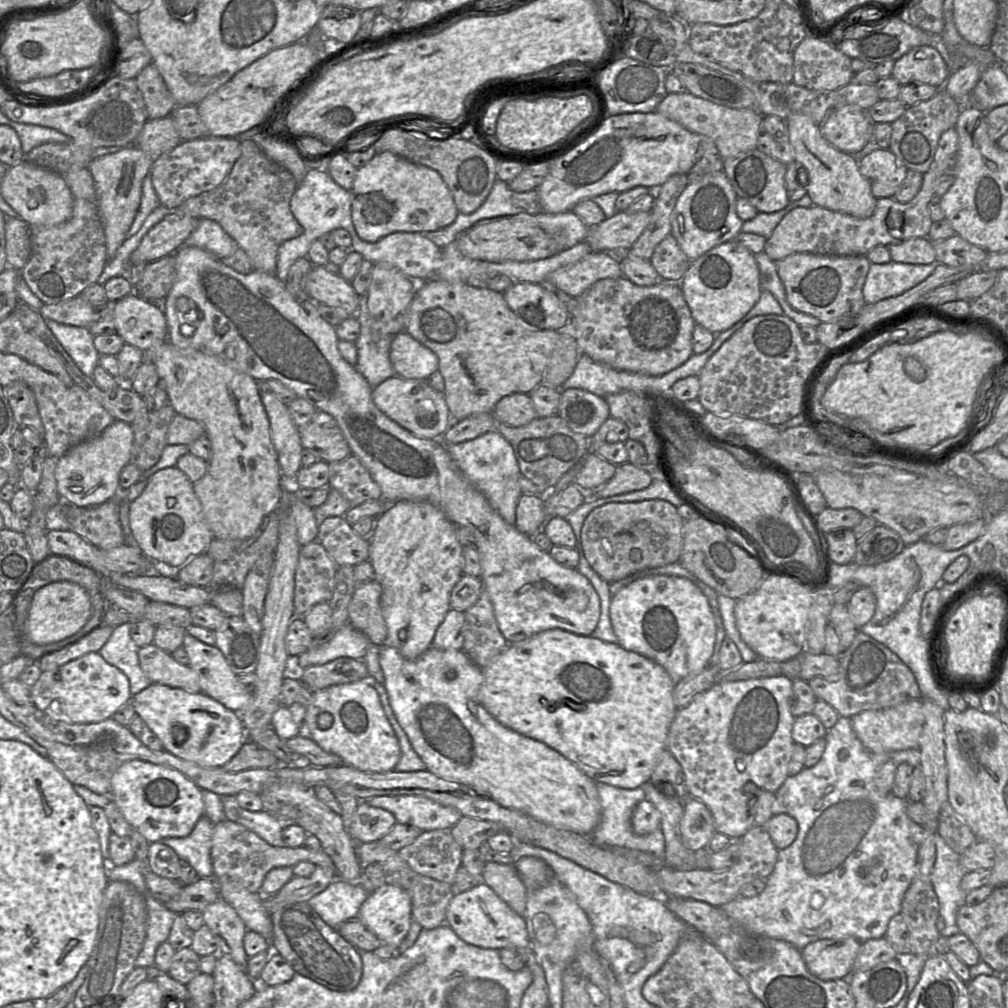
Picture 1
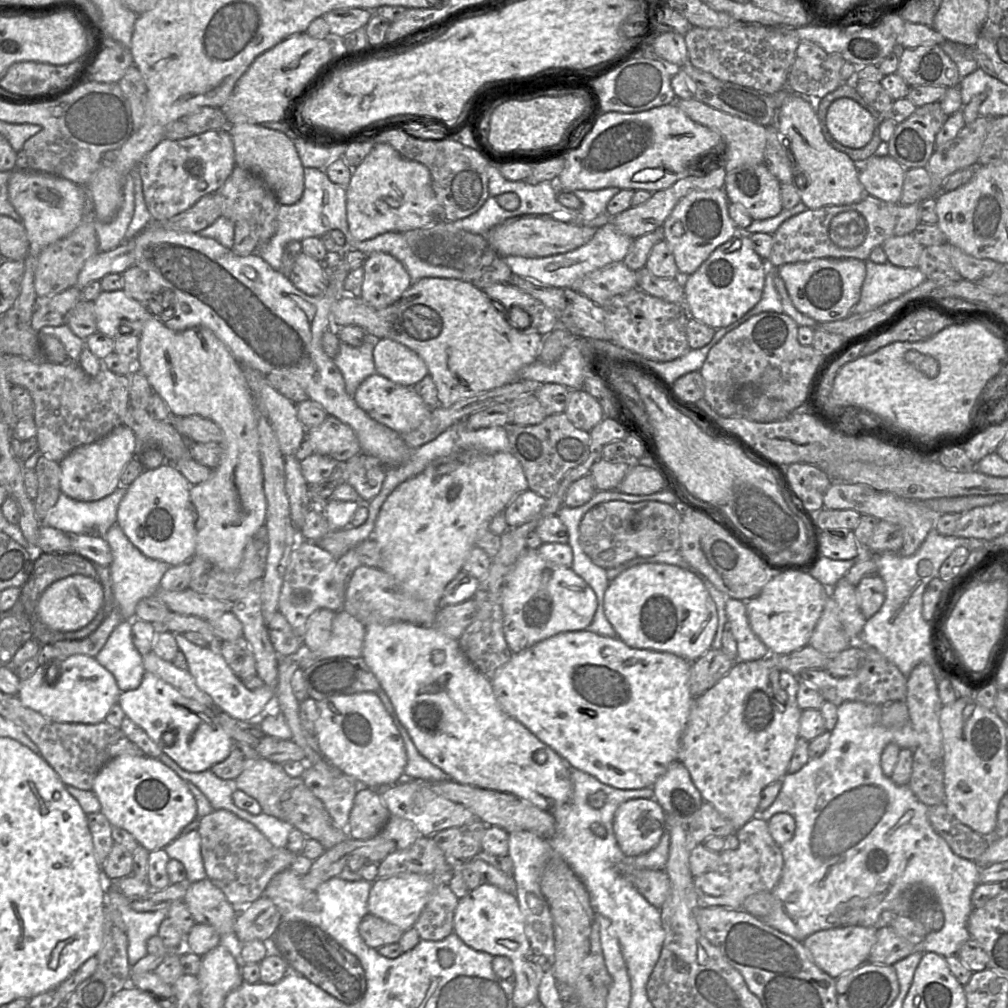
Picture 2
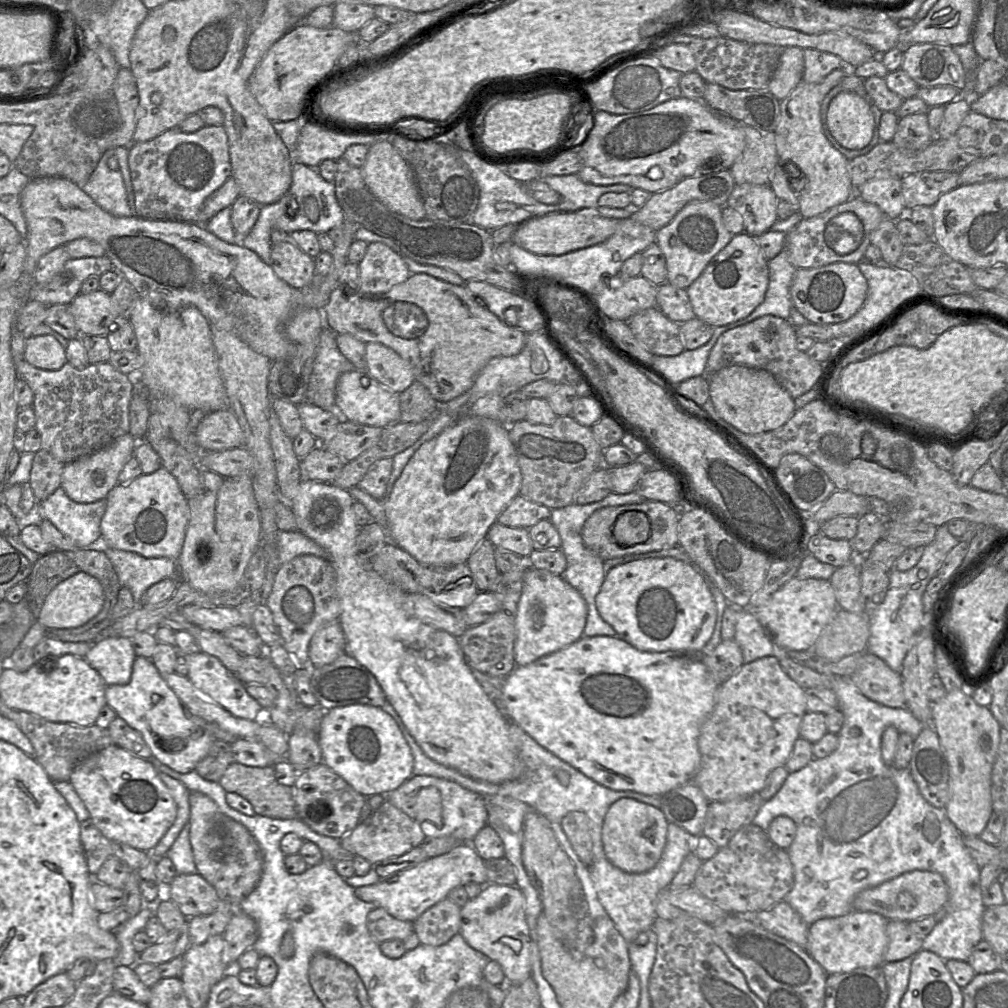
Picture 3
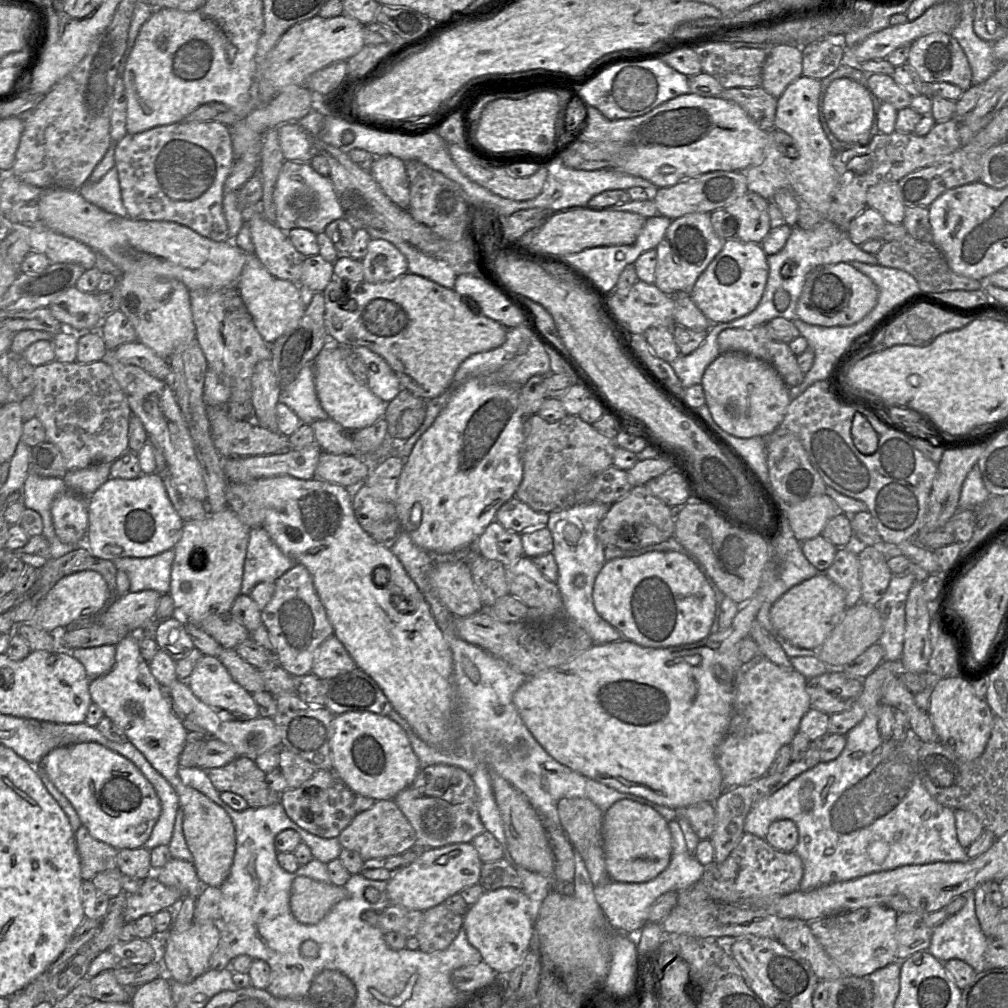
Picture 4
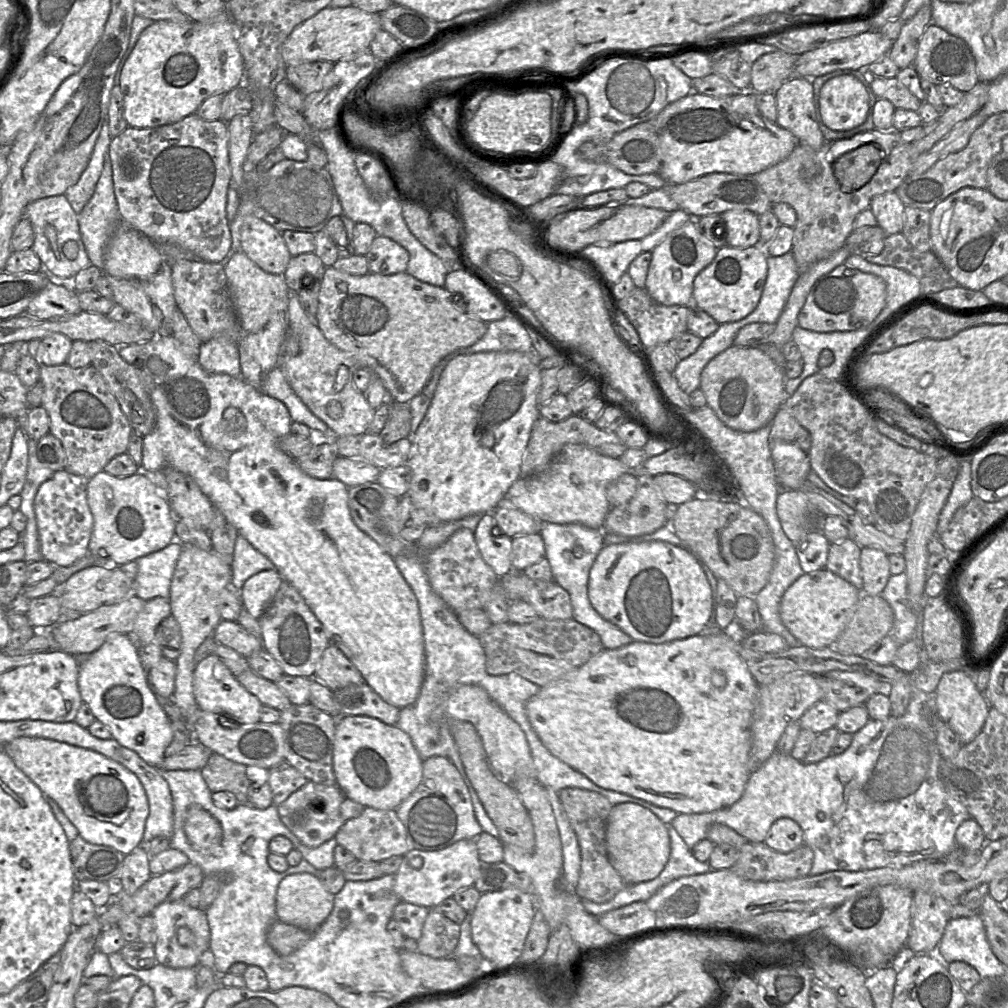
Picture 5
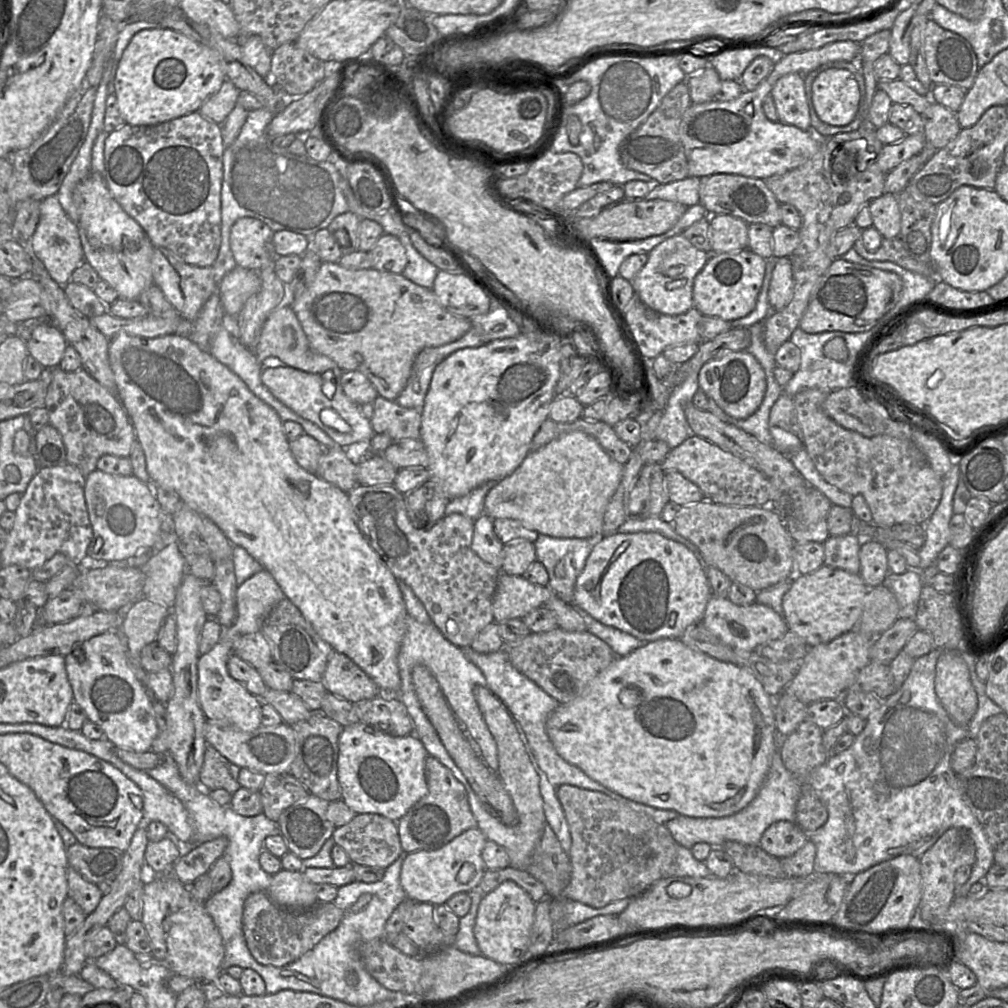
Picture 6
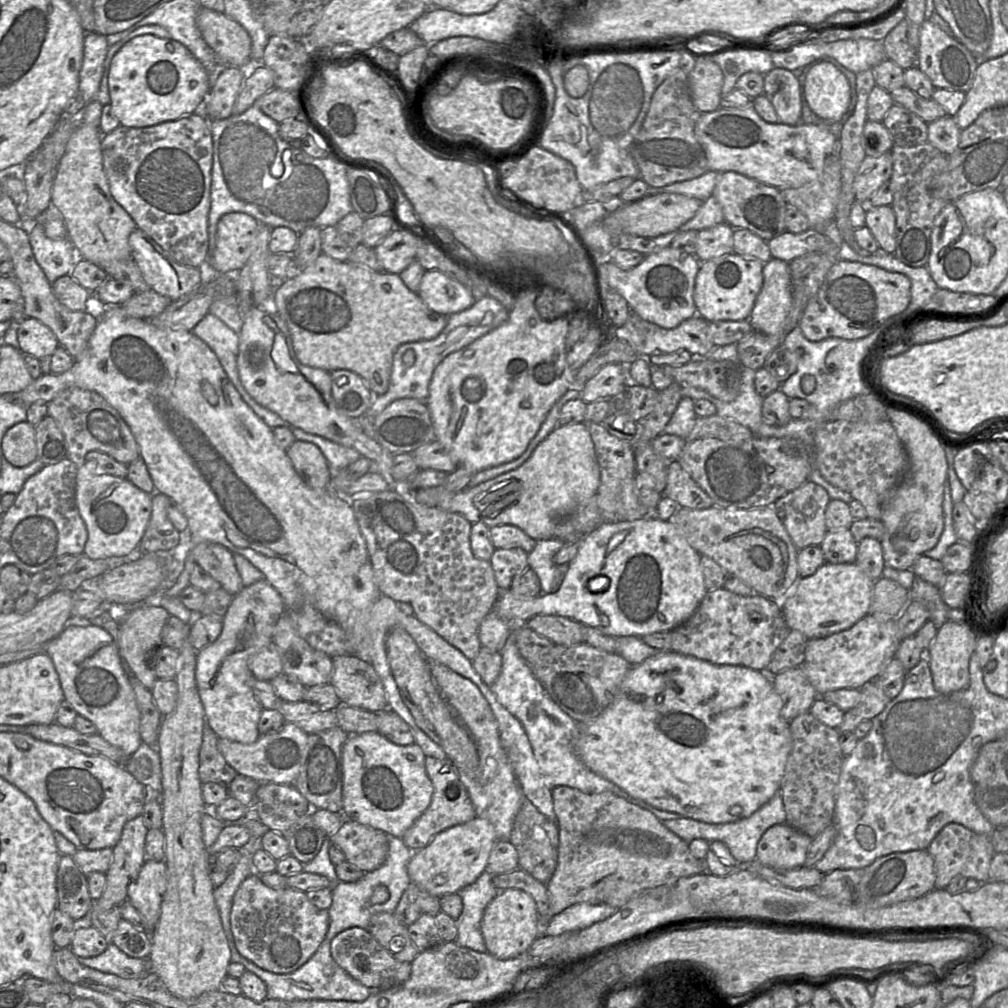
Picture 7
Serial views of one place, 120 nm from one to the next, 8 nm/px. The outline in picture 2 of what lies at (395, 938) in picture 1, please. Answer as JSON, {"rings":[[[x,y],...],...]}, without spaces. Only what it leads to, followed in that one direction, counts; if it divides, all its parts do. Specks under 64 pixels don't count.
{"rings":[[[401,873],[385,878],[378,877],[372,882],[369,892],[369,913],[406,931],[414,926],[438,883],[439,879],[418,873]]]}

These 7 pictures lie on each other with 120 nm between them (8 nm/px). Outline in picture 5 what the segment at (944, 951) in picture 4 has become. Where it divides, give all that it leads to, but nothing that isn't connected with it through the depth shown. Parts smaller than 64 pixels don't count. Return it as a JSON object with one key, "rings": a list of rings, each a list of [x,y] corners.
{"rings":[[[979,911],[970,917],[948,921],[936,955],[945,964],[966,962],[978,971],[981,978],[1000,976],[1007,970],[991,949]]]}

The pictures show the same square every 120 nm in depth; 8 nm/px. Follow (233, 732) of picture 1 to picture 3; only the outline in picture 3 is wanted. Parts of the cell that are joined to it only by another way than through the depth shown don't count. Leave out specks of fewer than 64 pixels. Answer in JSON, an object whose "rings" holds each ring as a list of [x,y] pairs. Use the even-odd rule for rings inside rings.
{"rings":[[[136,655],[130,681],[124,685],[107,685],[105,697],[107,705],[114,709],[117,716],[141,733],[152,755],[178,773],[192,772],[208,755],[216,739],[208,730],[207,722],[191,714],[181,703],[151,659]],[[163,738],[170,742],[162,745],[160,739]]]}

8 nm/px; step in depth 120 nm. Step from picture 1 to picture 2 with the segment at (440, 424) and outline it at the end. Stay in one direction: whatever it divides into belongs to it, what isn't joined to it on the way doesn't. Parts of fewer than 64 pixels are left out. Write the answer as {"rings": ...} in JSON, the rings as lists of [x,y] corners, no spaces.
{"rings":[[[377,373],[367,377],[360,384],[354,392],[353,398],[357,405],[373,420],[400,434],[418,428],[433,409],[426,405],[413,387],[396,384]]]}

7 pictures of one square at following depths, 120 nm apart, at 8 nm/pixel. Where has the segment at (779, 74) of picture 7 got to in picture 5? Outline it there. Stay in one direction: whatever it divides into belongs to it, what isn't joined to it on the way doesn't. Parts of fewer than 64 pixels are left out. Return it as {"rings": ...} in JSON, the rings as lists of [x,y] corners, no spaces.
{"rings":[[[790,78],[775,93],[776,124],[789,130],[799,140],[814,150],[825,143],[814,108],[812,82],[806,78]]]}

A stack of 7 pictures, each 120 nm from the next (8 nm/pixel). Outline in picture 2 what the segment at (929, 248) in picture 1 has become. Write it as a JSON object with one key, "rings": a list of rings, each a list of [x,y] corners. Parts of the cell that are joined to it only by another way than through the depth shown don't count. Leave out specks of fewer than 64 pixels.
{"rings":[[[912,234],[888,238],[881,246],[889,263],[905,268],[915,268],[924,249]]]}

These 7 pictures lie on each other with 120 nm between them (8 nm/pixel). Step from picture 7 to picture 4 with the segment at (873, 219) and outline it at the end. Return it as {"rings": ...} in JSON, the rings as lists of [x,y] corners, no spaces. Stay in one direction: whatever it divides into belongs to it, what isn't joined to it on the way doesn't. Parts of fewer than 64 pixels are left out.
{"rings":[[[881,182],[869,188],[867,207],[878,211],[887,223],[902,224],[906,207],[901,201],[898,182]]]}

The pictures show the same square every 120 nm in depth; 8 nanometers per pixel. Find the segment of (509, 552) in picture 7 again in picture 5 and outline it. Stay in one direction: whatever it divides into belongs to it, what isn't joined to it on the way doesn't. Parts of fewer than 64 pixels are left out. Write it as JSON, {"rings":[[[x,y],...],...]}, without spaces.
{"rings":[[[540,533],[518,535],[512,539],[512,571],[522,572],[545,556],[545,545]]]}

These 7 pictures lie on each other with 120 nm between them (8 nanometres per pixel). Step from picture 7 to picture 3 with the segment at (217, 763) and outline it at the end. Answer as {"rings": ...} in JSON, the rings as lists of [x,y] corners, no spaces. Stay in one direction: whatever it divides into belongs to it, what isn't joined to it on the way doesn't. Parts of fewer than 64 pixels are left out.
{"rings":[[[234,762],[228,766],[219,784],[226,792],[237,793],[248,800],[258,815],[276,819],[298,819],[292,787],[276,780],[274,767],[248,766]]]}

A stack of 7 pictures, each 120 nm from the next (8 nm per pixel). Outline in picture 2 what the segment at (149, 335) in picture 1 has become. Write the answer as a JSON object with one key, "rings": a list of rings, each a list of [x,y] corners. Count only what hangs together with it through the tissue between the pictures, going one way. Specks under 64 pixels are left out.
{"rings":[[[123,290],[101,291],[92,304],[97,332],[113,339],[125,334],[139,337],[144,323],[152,315],[144,304],[130,298]]]}

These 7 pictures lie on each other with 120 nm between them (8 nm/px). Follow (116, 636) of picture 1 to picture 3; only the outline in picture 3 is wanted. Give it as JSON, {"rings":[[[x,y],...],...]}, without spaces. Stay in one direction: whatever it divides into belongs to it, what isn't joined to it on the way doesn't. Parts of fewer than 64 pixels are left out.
{"rings":[[[108,637],[97,643],[84,656],[107,685],[127,684],[136,658],[130,638]]]}

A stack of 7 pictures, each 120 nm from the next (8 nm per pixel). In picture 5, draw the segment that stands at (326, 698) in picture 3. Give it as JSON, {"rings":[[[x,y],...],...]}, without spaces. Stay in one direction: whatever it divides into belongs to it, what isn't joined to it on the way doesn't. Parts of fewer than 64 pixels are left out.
{"rings":[[[365,681],[333,691],[341,716],[362,715],[396,725],[400,709],[384,701]]]}

